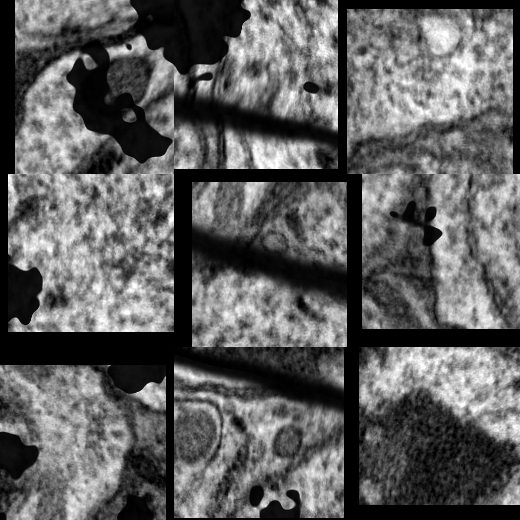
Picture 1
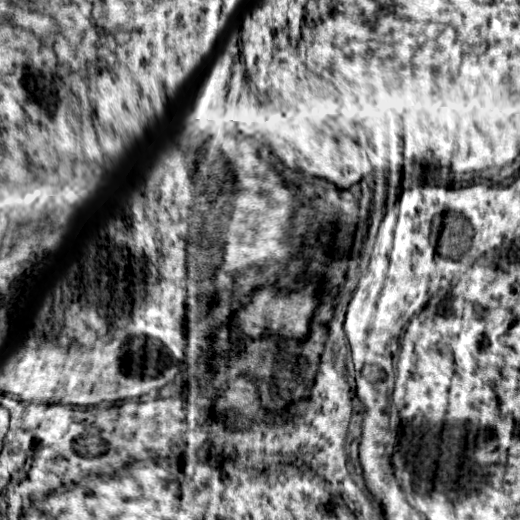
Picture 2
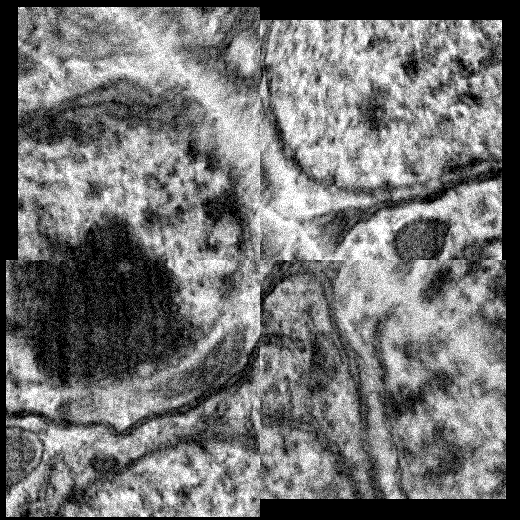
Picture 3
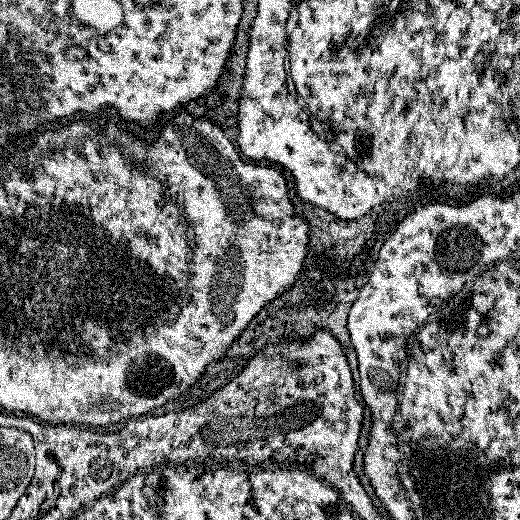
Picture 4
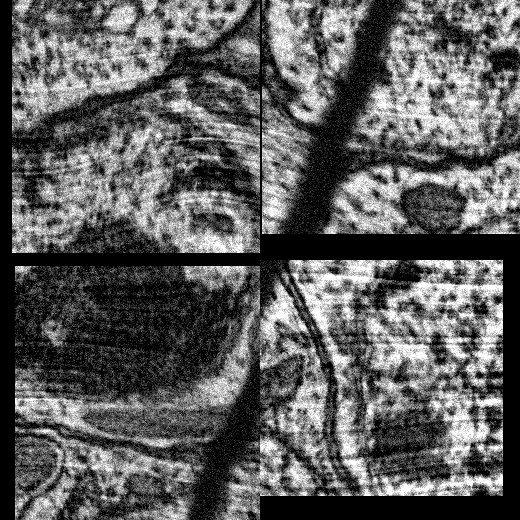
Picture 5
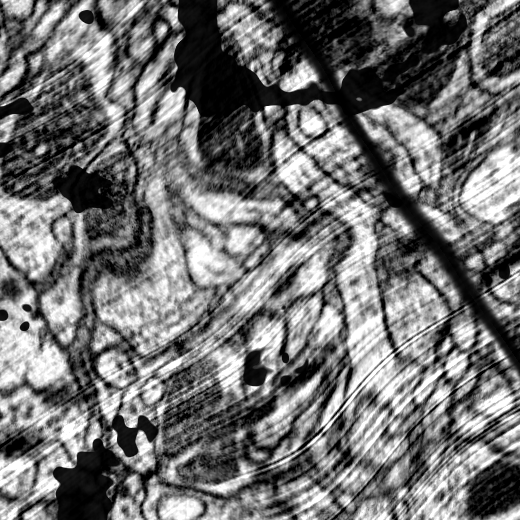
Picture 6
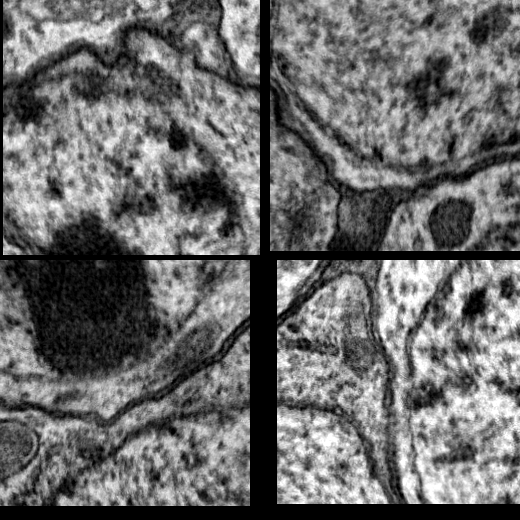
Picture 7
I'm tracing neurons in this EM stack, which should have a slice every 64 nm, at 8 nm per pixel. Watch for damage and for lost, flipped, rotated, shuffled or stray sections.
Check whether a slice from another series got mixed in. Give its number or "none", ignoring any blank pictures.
6

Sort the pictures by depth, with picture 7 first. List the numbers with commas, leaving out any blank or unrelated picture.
7, 3, 5, 1, 4, 2

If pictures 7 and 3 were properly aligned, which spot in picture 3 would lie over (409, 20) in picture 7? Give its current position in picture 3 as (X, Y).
(357, 41)

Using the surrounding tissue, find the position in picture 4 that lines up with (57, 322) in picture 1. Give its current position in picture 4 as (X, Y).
(414, 130)

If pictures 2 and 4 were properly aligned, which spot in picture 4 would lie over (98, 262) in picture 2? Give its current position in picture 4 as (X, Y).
(114, 274)

